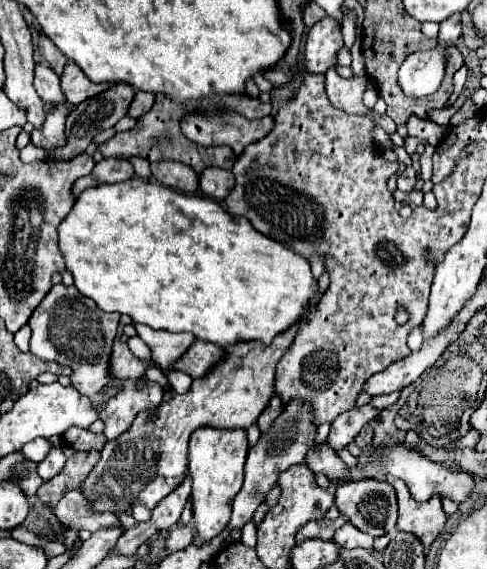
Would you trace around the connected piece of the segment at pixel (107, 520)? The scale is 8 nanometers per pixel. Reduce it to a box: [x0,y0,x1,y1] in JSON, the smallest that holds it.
[53,489,121,533]

